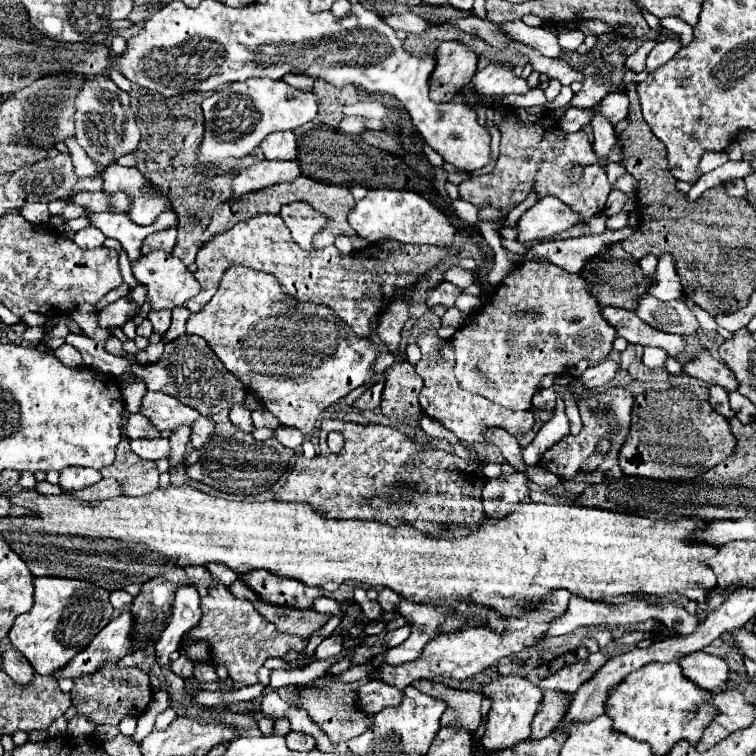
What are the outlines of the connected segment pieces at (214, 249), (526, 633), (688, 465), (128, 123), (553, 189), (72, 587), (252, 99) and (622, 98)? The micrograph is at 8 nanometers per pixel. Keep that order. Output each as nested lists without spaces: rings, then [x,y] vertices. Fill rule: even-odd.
[[[259,215],[247,221],[237,223],[227,233],[215,235],[211,241],[207,241],[199,253],[197,253],[197,271],[195,279],[201,283],[201,291],[191,297],[185,307],[195,313],[199,311],[217,291],[221,275],[231,265],[245,265],[257,271],[273,273],[283,291],[293,295],[297,301],[311,301],[319,305],[327,305],[333,309],[345,323],[353,327],[353,331],[361,337],[367,337],[371,333],[369,319],[375,313],[381,313],[397,289],[405,289],[409,285],[415,285],[419,277],[435,265],[439,259],[455,255],[457,249],[441,249],[431,245],[405,245],[393,239],[383,239],[381,243],[371,245],[365,251],[351,253],[347,257],[339,255],[335,245],[329,245],[325,249],[317,251],[303,251],[291,237],[291,231],[285,227],[283,219],[279,215]]]
[[[559,589],[559,591],[551,593],[551,597],[547,599],[547,603],[543,603],[543,607],[535,607],[535,611],[527,611],[527,615],[521,615],[521,617],[499,615],[499,619],[503,619],[503,623],[507,623],[507,631],[503,631],[503,635],[499,635],[487,627],[467,627],[457,633],[443,633],[443,635],[431,639],[425,645],[423,653],[415,661],[403,663],[403,665],[381,665],[381,669],[373,671],[373,677],[383,679],[391,685],[397,685],[399,689],[405,689],[415,679],[437,679],[437,677],[453,677],[459,681],[469,679],[483,671],[485,667],[497,663],[497,659],[513,655],[525,647],[531,647],[537,641],[541,641],[541,633],[547,631],[549,621],[553,617],[565,613],[569,597],[571,597],[569,591]]]
[[[677,385],[661,391],[645,391],[635,397],[633,423],[619,453],[619,467],[625,475],[685,481],[695,479],[735,449],[729,421],[709,403],[707,385]]]
[[[97,75],[95,79],[85,81],[79,89],[79,95],[75,97],[75,139],[87,155],[101,165],[109,165],[113,159],[137,149],[141,133],[129,107],[129,95],[109,77]]]
[[[513,109],[507,113],[499,125],[499,131],[501,155],[495,163],[495,169],[491,173],[477,175],[459,183],[459,195],[465,201],[473,203],[475,207],[493,205],[509,213],[527,197],[533,187],[539,197],[559,197],[573,211],[579,211],[585,221],[603,211],[611,183],[603,167],[597,163],[585,131],[563,135],[559,133],[559,125],[547,113],[535,117],[525,109]]]
[[[35,577],[33,587],[35,603],[27,613],[15,619],[9,639],[39,675],[53,675],[79,651],[83,651],[91,639],[111,621],[113,607],[109,603],[109,591],[97,589],[81,579]]]
[[[247,79],[233,83],[229,89],[217,91],[203,99],[201,109],[205,115],[205,137],[199,145],[197,159],[201,165],[221,163],[225,159],[243,159],[253,153],[259,143],[275,131],[293,131],[317,115],[319,99],[313,93],[299,91],[285,81]]]
[[[621,91],[621,93],[613,93],[613,95],[607,95],[603,99],[603,103],[599,103],[599,111],[603,113],[603,117],[617,125],[621,119],[625,119],[627,115],[627,109],[629,109],[629,99],[627,95]]]

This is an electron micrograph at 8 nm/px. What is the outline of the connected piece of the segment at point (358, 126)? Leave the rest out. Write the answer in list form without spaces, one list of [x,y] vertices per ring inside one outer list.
[[[345,117],[339,123],[339,129],[343,133],[349,133],[349,135],[359,135],[359,133],[363,133],[367,129],[365,123],[367,123],[367,117]]]

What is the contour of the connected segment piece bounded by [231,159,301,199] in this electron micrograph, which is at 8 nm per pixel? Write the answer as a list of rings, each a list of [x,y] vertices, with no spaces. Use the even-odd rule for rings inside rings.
[[[259,161],[243,169],[231,185],[231,199],[241,199],[243,195],[267,189],[277,183],[291,183],[301,175],[297,161]]]

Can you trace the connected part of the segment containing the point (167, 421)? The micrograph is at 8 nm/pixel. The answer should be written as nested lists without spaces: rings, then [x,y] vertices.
[[[149,391],[141,401],[141,413],[151,419],[151,423],[163,431],[173,427],[193,427],[193,423],[201,417],[199,411],[193,407],[183,405],[179,399],[165,395],[165,393],[153,393]]]

